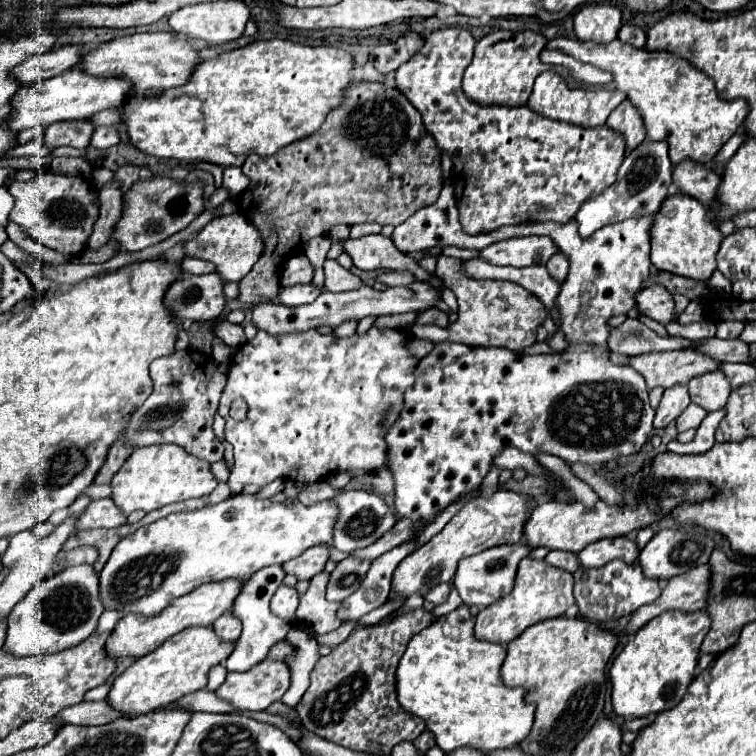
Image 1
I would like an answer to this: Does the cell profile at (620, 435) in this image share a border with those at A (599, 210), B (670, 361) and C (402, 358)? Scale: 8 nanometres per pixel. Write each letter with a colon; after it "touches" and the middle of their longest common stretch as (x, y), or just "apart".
A: touches (608, 224)
B: touches (634, 369)
C: touches (400, 413)

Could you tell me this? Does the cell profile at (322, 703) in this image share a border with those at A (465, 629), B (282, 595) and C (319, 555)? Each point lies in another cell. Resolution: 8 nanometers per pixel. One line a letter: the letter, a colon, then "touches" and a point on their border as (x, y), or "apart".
A: touches (396, 682)
B: apart
C: apart

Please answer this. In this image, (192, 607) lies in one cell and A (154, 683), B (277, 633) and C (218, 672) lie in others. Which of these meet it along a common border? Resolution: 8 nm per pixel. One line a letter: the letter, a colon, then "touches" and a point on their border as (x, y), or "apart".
A: touches (173, 635)
B: touches (239, 592)
C: apart

